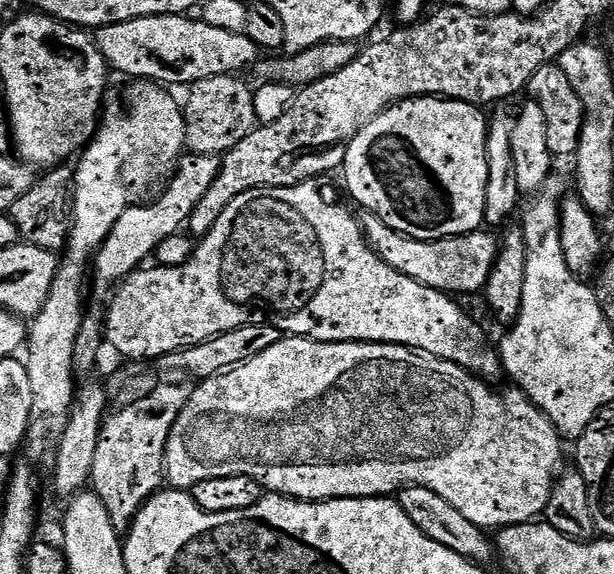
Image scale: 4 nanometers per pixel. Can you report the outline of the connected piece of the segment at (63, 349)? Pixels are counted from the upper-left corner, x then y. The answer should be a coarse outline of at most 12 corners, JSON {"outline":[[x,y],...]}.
{"outline":[[137,80],[74,169],[72,230],[23,363],[28,445],[59,442],[90,254],[186,149],[181,102]]}

